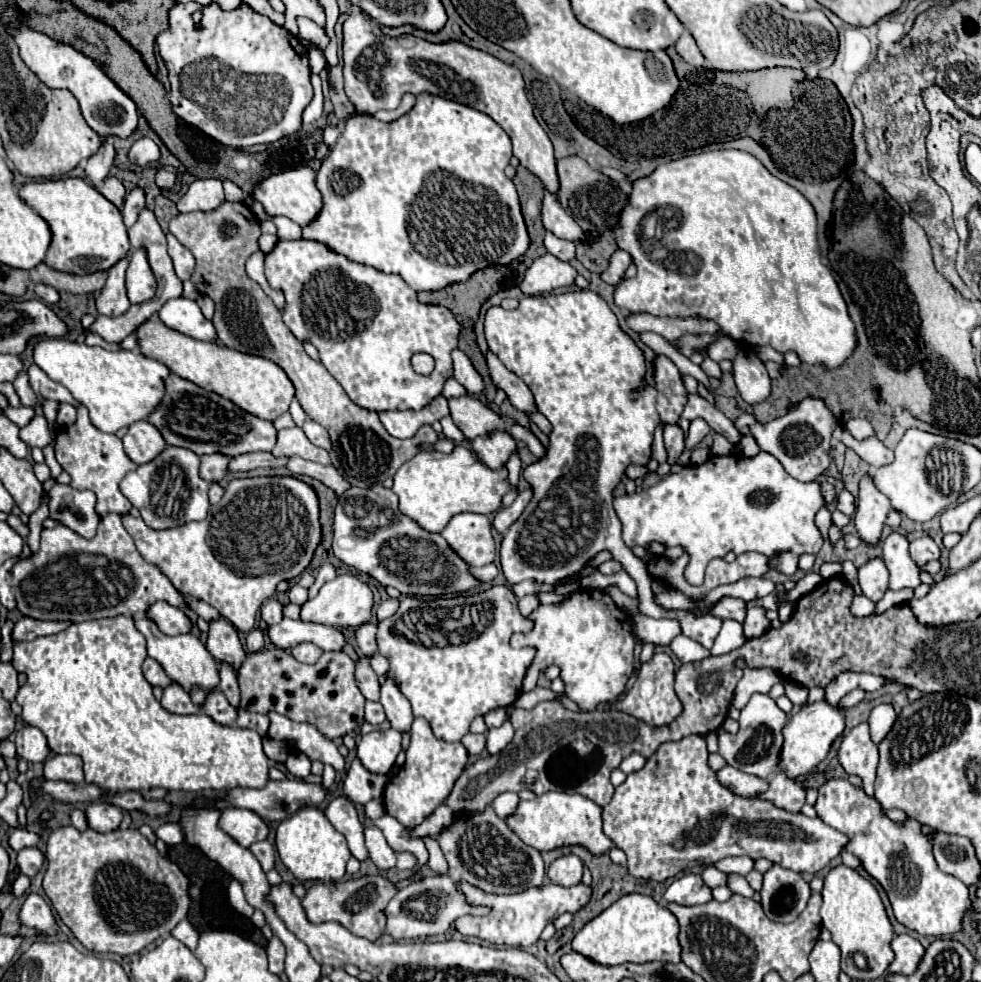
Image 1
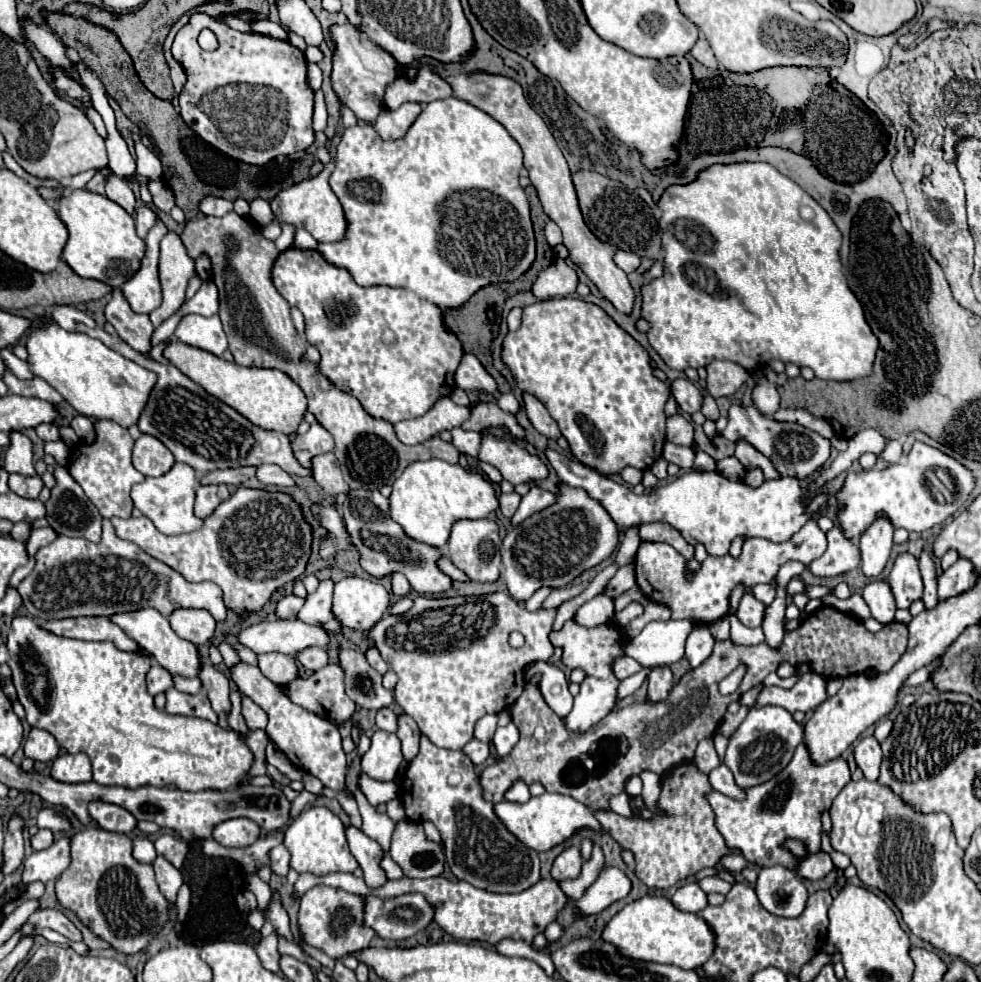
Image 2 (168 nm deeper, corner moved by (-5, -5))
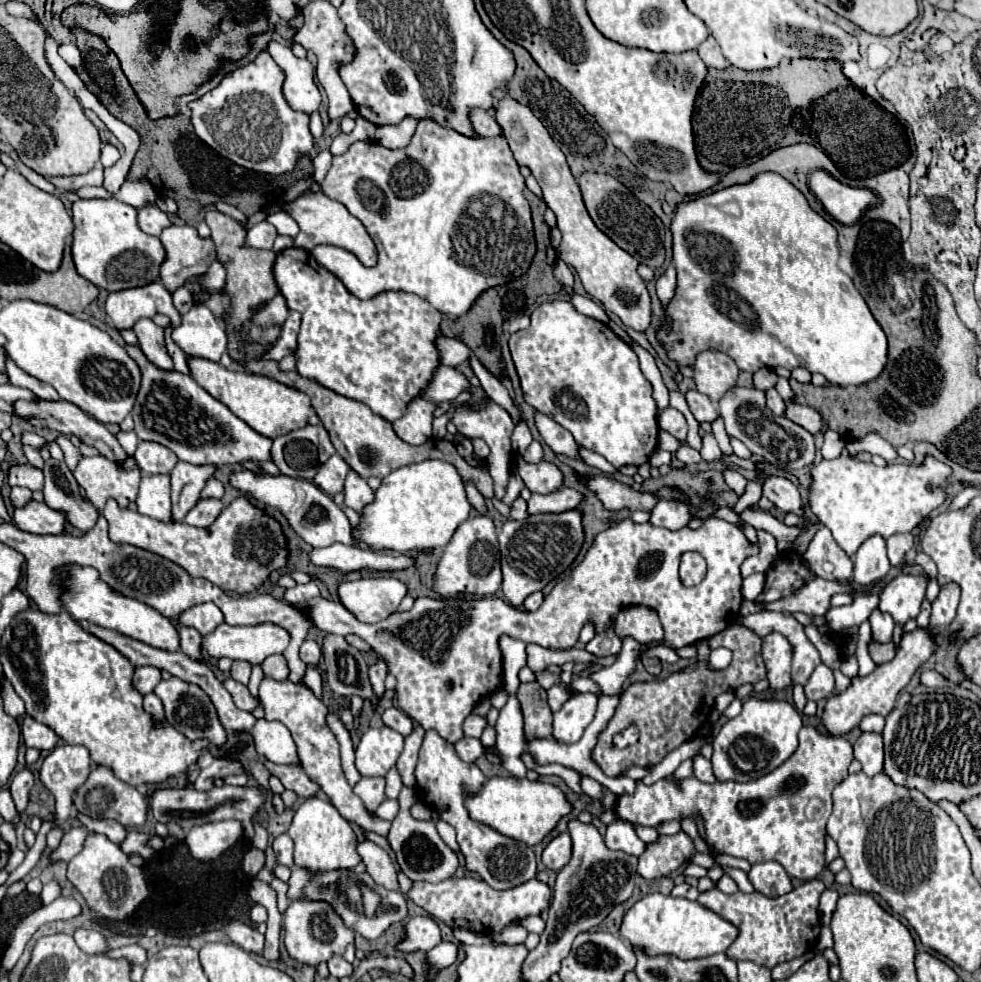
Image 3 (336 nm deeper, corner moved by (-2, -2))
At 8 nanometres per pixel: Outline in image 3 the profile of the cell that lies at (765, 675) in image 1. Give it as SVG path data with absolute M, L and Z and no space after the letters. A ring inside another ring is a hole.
M770 633L762 639L762 657L768 669L770 689L784 689L792 683L790 679L790 663L792 663L792 647L788 639L780 633Z

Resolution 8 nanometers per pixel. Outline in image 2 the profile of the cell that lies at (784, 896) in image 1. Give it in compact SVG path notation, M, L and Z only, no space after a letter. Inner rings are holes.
M783 866L761 868L755 892L765 910L783 918L799 916L807 902L807 888L799 876L791 874L791 870Z

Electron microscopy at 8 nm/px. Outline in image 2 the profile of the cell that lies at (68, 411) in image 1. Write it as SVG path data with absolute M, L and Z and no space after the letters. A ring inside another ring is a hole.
M77 416L73 418L73 430L77 432L77 436L85 442L93 442L95 440L95 424L91 418L87 416Z

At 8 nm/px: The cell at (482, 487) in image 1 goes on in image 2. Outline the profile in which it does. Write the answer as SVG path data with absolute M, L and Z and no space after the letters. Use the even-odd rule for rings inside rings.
M443 460L413 462L405 472L393 482L393 492L389 496L391 518L403 528L403 532L427 546L443 550L451 528L463 518L485 518L489 512L497 510L499 502L493 484L477 470L467 472L459 464L449 464Z

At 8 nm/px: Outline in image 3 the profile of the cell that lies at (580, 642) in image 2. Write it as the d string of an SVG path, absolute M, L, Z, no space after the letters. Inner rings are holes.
M582 693L572 695L560 711L554 713L554 737L562 743L576 743L596 713L598 695Z

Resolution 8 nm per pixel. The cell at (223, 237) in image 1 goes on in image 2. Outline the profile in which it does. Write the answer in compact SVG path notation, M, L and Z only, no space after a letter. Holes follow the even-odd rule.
M229 212L223 218L201 216L187 222L181 238L191 258L197 260L201 252L209 254L211 258L211 280L217 284L221 300L219 318L229 338L229 350L235 364L251 368L277 368L299 384L309 400L309 412L335 438L333 454L337 456L343 478L351 490L373 490L381 488L383 484L393 484L395 478L399 478L399 474L403 474L403 470L417 460L439 458L451 464L459 462L457 448L451 442L443 442L439 436L415 446L399 442L391 422L369 416L359 400L335 388L317 370L317 364L301 360L307 342L295 332L291 322L291 306L277 292L271 280L271 268L279 256L279 250L273 242L261 236L257 226L249 224L237 212Z

